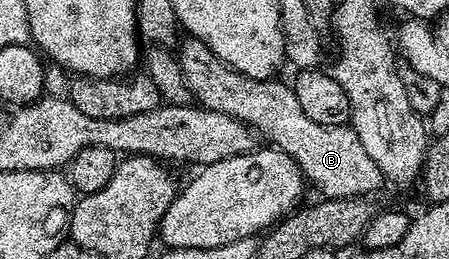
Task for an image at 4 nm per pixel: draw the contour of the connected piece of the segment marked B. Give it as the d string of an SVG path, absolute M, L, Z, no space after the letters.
M188 37L179 44L178 58L180 61L180 73L184 77L184 84L191 89L193 100L207 111L226 113L246 126L252 128L261 140L267 141L277 151L285 151L287 155L294 157L296 164L304 170L304 178L321 191L324 199L355 199L368 197L380 186L385 186L384 174L374 163L370 153L366 153L365 146L358 139L358 133L351 125L318 125L318 121L310 121L302 105L298 105L298 97L291 86L284 83L276 83L275 78L251 79L234 68L228 67L216 56L202 41Z

